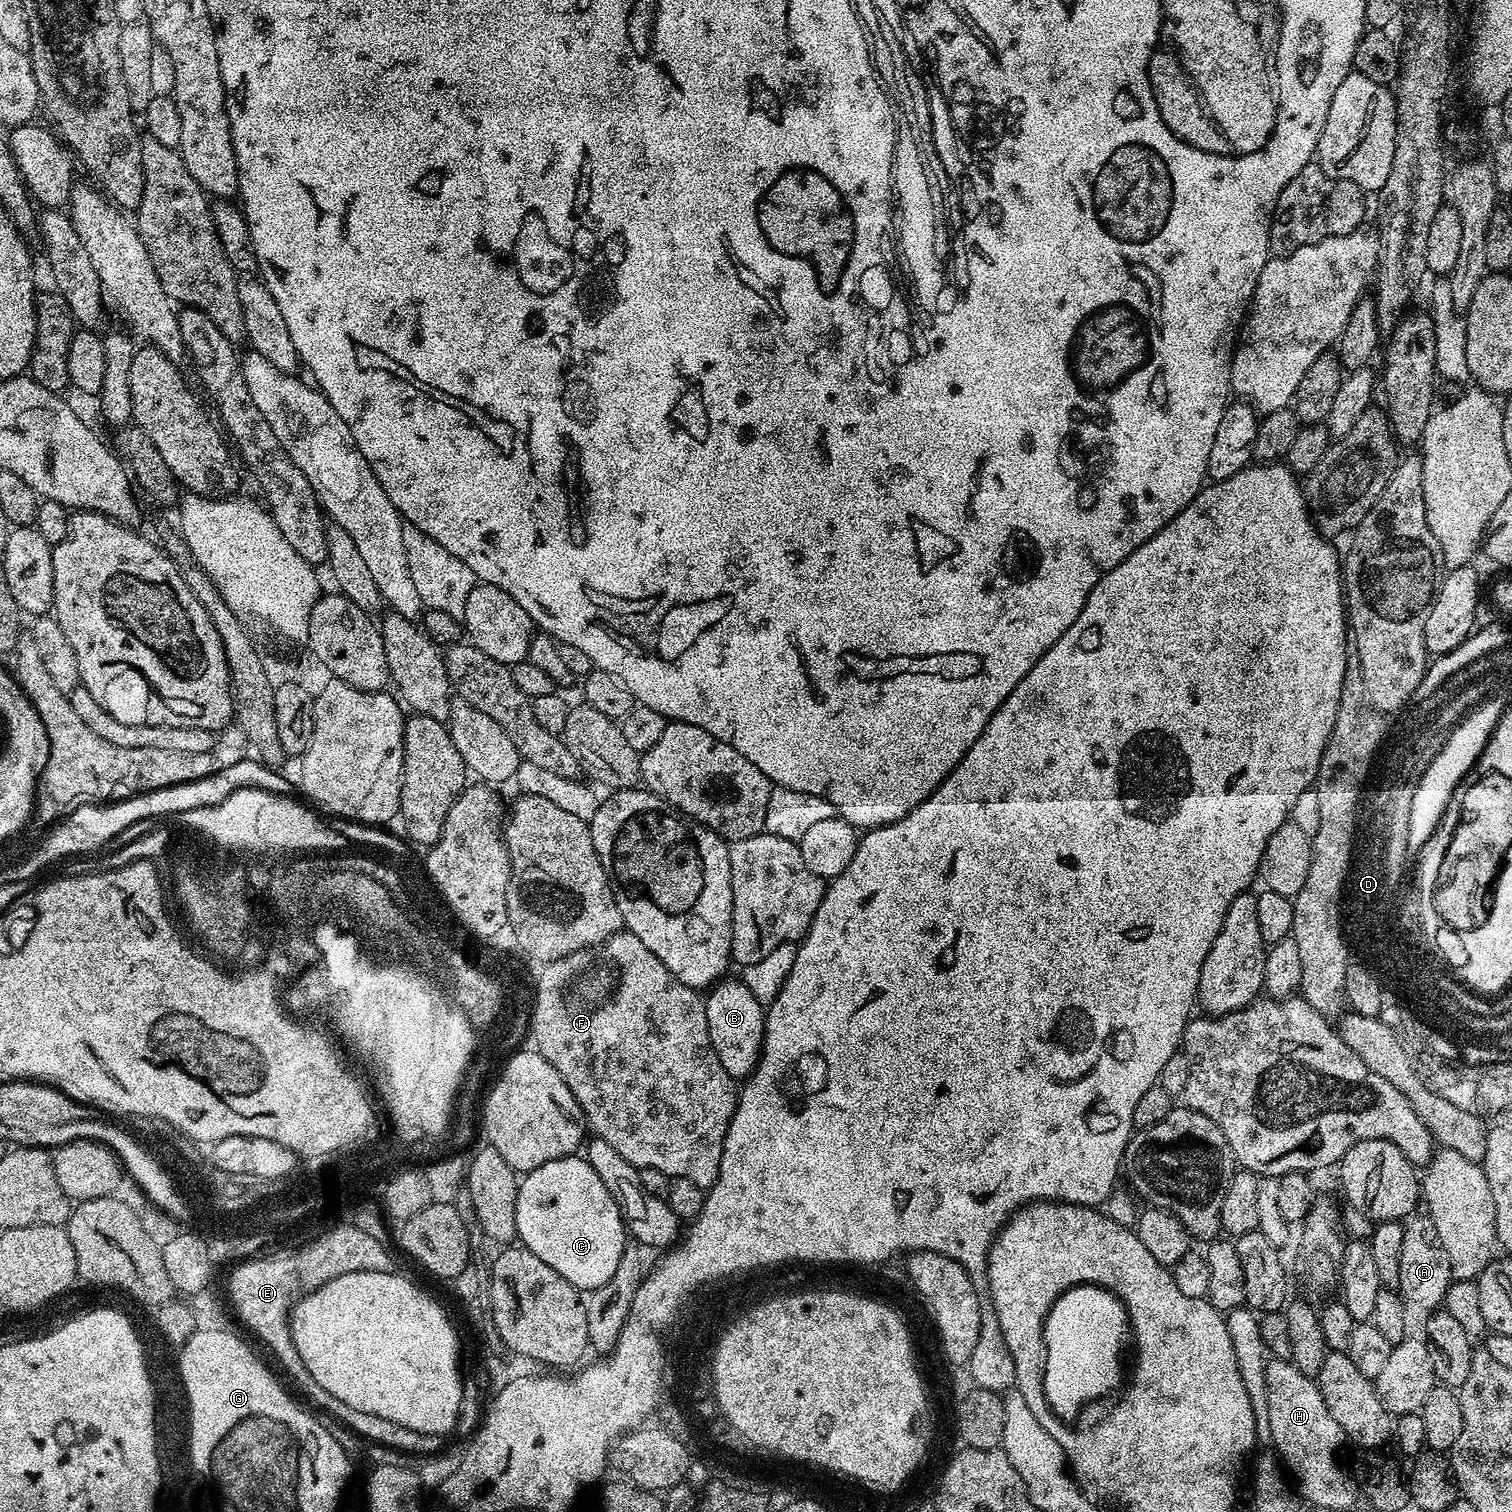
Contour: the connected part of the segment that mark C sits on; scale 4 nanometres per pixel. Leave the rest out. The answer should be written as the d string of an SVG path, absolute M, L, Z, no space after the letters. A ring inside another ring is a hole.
M575 1155L546 1162L538 1166L538 1170L527 1173L519 1185L516 1203L516 1234L519 1243L538 1254L538 1258L542 1258L550 1270L558 1270L558 1274L562 1274L562 1278L566 1278L566 1282L575 1288L591 1290L606 1286L606 1282L614 1278L614 1270L618 1270L618 1258L622 1258L626 1243L626 1229L614 1198L610 1198L610 1190L602 1186L602 1178L594 1174L588 1161Z

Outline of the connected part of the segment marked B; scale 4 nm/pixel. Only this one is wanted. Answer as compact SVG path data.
M721 978L707 989L704 996L706 1030L710 1030L710 1042L714 1046L714 1054L718 1054L718 1062L722 1062L722 1070L740 1082L752 1075L760 1060L766 1008L758 998L754 998L754 994L750 994L750 986L746 986L743 979L728 979Z

